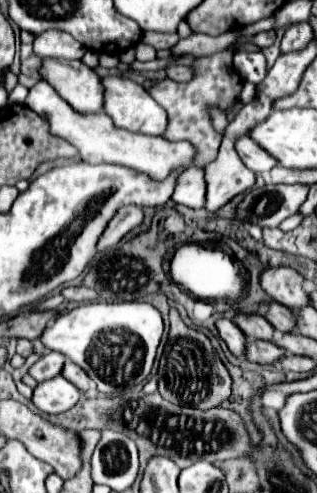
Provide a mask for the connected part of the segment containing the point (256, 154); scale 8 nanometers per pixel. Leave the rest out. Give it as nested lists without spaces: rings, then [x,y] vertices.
[[[239,138],[237,140],[237,152],[239,152],[241,160],[245,162],[245,166],[249,166],[251,170],[255,170],[257,174],[269,172],[271,168],[275,168],[279,164],[275,156],[271,156],[267,150],[263,150],[251,138]]]

